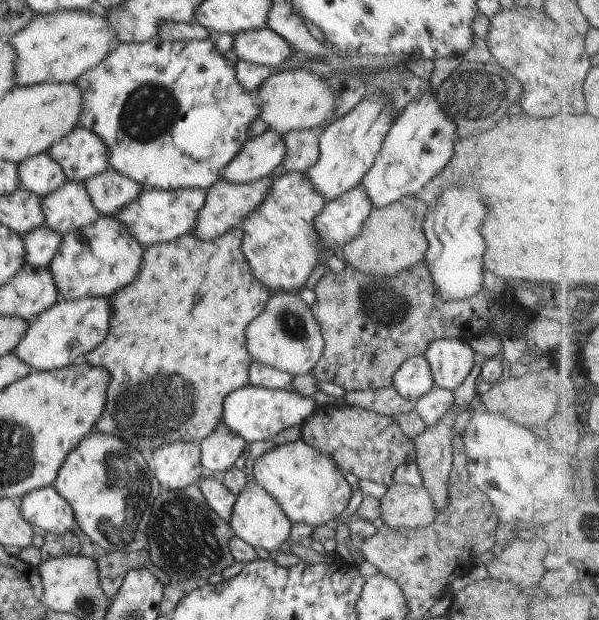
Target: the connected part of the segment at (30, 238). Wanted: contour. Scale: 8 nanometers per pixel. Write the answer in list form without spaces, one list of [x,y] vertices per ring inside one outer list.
[[[42,224],[23,235],[25,264],[33,269],[48,267],[61,246],[61,233]]]

